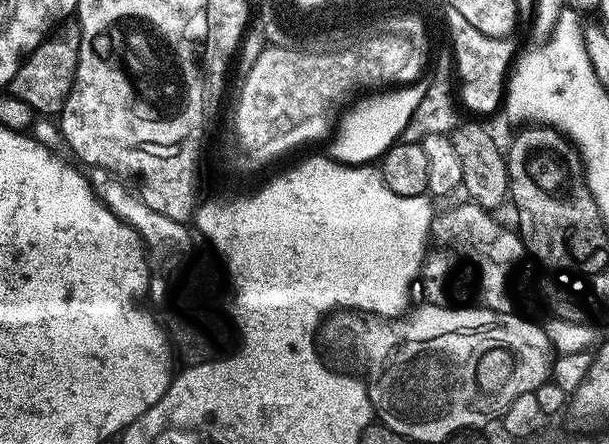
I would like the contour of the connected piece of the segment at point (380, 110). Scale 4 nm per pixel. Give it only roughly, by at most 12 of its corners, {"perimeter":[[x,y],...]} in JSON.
{"perimeter":[[430,82],[367,96],[338,119],[327,154],[368,165],[400,139]]}

